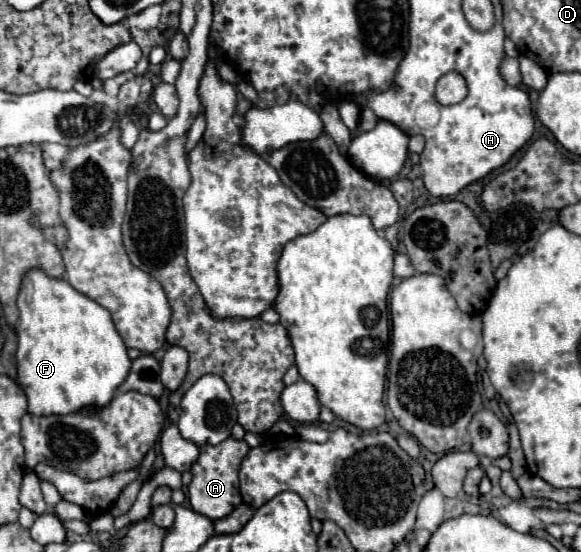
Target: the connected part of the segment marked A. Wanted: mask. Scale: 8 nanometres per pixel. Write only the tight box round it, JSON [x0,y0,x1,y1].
[189,438,249,520]

